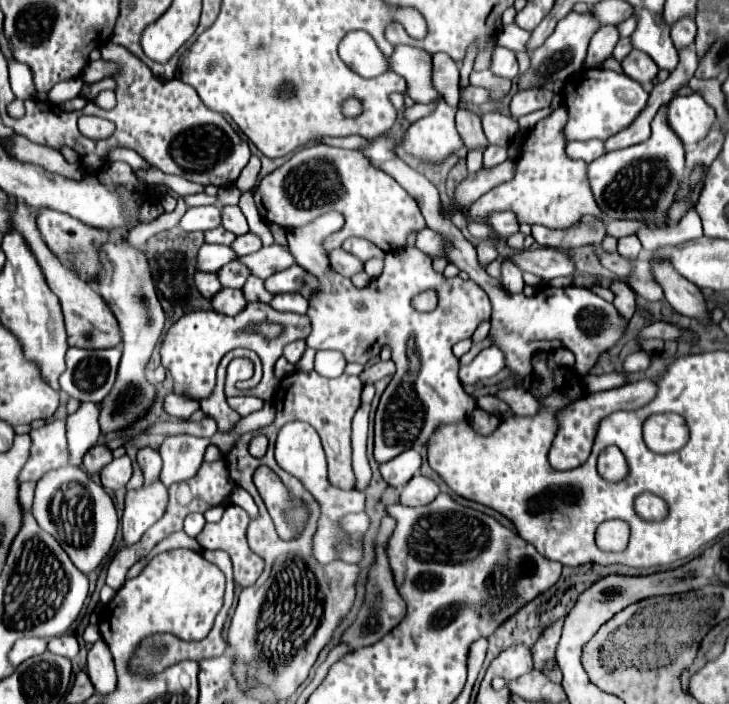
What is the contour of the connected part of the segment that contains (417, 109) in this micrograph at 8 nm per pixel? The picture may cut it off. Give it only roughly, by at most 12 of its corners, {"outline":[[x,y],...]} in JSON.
{"outline":[[411,106],[405,110],[409,122],[427,116],[431,106]]}

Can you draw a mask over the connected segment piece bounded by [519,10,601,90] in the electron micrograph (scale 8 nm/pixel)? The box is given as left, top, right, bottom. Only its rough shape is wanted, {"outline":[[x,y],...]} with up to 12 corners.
{"outline":[[571,10],[531,54],[519,88],[581,70],[599,20]]}

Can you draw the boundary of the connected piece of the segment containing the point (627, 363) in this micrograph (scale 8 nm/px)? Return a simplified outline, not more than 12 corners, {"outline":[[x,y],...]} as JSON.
{"outline":[[642,350],[626,357],[623,370],[628,373],[645,371],[651,357]]}

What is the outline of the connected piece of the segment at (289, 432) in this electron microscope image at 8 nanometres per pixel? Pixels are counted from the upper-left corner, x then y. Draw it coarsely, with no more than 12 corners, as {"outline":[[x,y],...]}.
{"outline":[[289,422],[275,442],[277,464],[319,502],[313,556],[337,558],[337,520],[363,512],[365,494],[327,480],[315,428]]}

